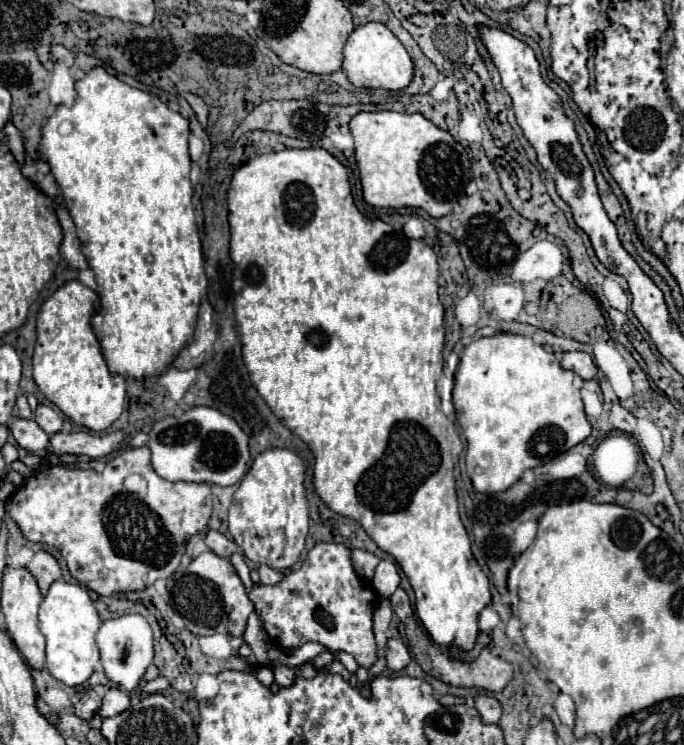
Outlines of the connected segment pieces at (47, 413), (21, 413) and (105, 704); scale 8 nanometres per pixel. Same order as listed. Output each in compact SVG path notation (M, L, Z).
M40 404L38 410L34 412L34 420L38 422L38 426L46 432L46 434L56 434L62 430L62 418L60 414L56 414L50 406Z
M20 394L18 400L16 400L16 406L14 406L14 416L18 418L32 418L32 412L28 408L28 402L26 402L26 394Z
M110 688L104 694L102 700L102 708L100 708L100 716L108 718L108 716L116 716L120 712L124 712L130 706L130 694L122 692L120 688Z

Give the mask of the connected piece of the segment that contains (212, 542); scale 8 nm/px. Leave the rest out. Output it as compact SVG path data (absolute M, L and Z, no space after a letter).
M208 530L206 532L206 538L204 538L206 546L218 554L220 558L230 558L230 554L236 550L236 544L232 540L228 540L224 534L216 532L216 530Z

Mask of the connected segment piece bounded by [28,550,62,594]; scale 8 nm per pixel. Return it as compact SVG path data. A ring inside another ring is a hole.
M38 550L34 554L32 562L28 564L28 570L36 578L42 594L46 594L48 588L50 588L50 584L62 576L58 560L50 552L46 552L46 550Z

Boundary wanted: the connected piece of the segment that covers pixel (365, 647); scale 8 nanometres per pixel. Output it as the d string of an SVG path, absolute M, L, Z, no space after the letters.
M320 542L316 544L304 564L298 570L288 572L282 582L274 586L258 584L248 596L254 602L254 612L262 620L262 628L268 634L270 642L280 648L294 648L306 642L318 642L326 650L342 650L356 658L356 662L364 668L370 668L376 662L376 644L372 636L372 612L376 604L376 594L364 580L354 572L352 566L352 550L342 542Z

